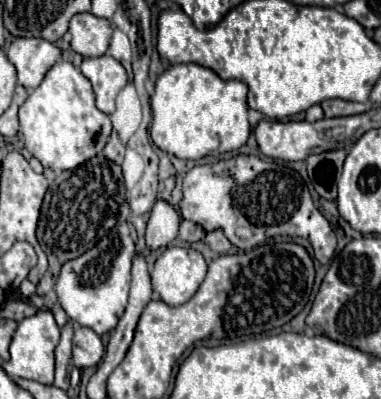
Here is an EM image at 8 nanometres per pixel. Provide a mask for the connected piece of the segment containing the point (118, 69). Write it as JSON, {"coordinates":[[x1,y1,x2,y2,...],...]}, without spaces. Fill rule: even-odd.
{"coordinates":[[104,54,98,58,84,58,80,66,82,74,92,82,96,94,96,106,104,114,112,114,116,110,114,100,116,94,126,86,128,74,124,66,112,56]]}

